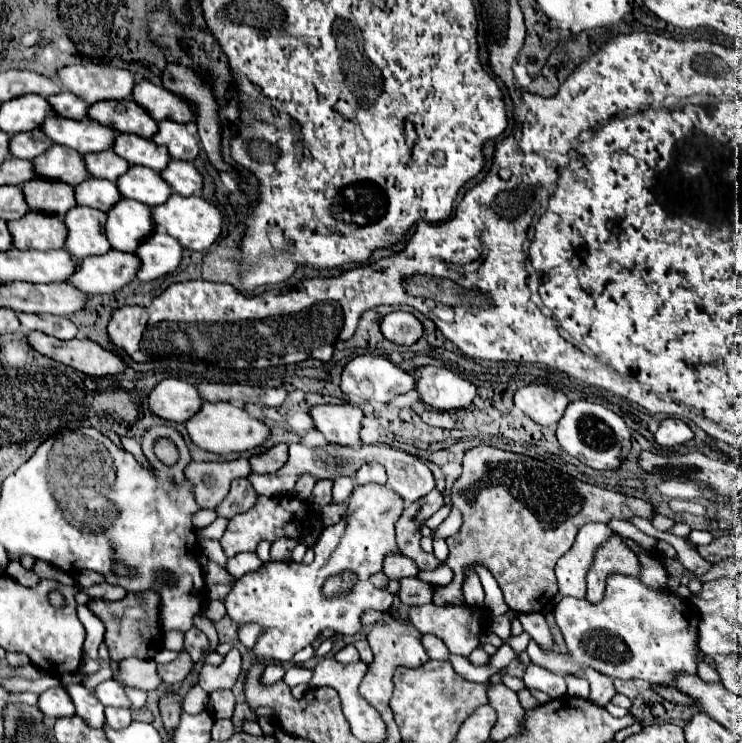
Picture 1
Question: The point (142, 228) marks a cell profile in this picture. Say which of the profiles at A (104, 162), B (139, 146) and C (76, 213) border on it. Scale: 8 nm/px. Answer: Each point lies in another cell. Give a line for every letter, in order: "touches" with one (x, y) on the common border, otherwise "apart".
A: apart
B: apart
C: touches (105, 232)

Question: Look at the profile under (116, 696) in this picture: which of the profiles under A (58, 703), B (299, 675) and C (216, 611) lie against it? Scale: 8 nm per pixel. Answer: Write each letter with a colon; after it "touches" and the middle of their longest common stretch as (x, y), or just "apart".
A: apart
B: apart
C: apart

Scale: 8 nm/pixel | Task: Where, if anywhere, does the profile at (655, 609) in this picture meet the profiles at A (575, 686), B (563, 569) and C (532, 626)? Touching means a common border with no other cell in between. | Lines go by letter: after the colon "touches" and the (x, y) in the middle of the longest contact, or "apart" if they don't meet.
A: touches (574, 675)
B: touches (574, 597)
C: touches (541, 647)

